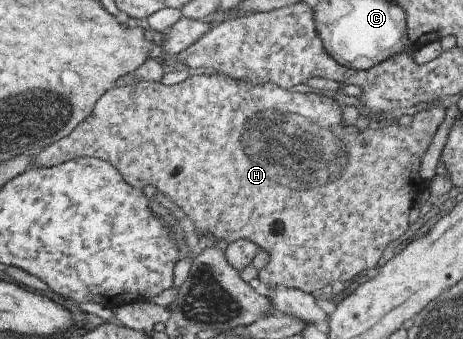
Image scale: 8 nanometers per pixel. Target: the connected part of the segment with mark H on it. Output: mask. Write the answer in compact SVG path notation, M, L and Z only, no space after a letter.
M212 72L195 74L172 86L166 86L159 81L139 81L129 86L110 88L97 101L90 115L78 124L69 136L65 136L34 155L33 166L35 168L55 166L74 158L89 157L109 162L115 166L115 170L121 174L121 178L129 186L143 189L151 185L155 188L155 192L162 192L165 197L168 197L175 206L179 207L178 210L185 212L200 238L212 235L216 239L213 241L215 245L220 241L233 244L238 240L251 240L253 244L259 246L259 250L265 250L269 258L259 272L262 287L268 289L271 286L285 286L285 288L312 294L333 281L351 282L361 272L371 274L384 255L383 252L386 249L392 250L392 247L400 243L401 236L407 232L411 208L421 188L425 186L425 180L420 172L423 156L445 119L446 110L441 102L427 105L426 110L421 110L412 116L413 120L409 126L399 126L397 121L393 121L381 128L366 128L360 131L357 126L344 124L341 105L331 96L290 91L277 86L275 82L265 82L265 84L251 84L251 82L241 82L241 80L237 82L224 73Z

